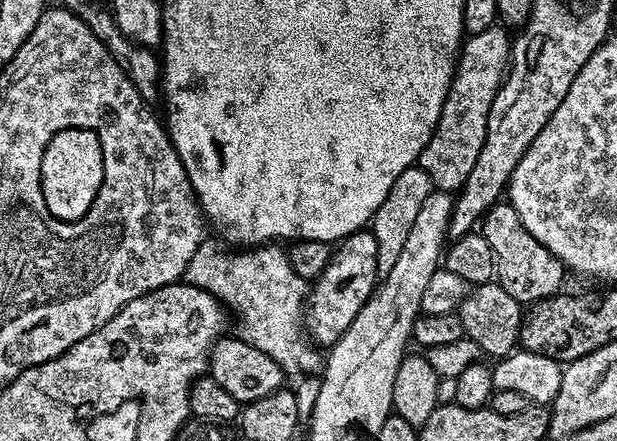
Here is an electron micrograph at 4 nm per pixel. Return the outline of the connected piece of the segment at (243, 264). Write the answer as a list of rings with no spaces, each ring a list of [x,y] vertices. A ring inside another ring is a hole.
[[[206,238],[198,246],[194,258],[190,258],[183,279],[189,284],[206,290],[211,296],[215,296],[221,304],[227,306],[233,313],[236,311],[240,315],[240,324],[244,327],[243,339],[254,345],[258,350],[270,354],[270,358],[274,358],[274,362],[280,364],[280,369],[284,372],[285,377],[292,378],[299,372],[312,372],[316,367],[319,369],[322,360],[321,357],[316,356],[296,356],[296,351],[300,348],[300,332],[302,336],[300,323],[306,307],[310,284],[309,281],[302,279],[298,274],[294,274],[285,249],[276,247],[280,246],[252,246],[247,250],[229,250],[227,247],[224,247],[225,249],[219,248],[212,241],[212,238]]]

